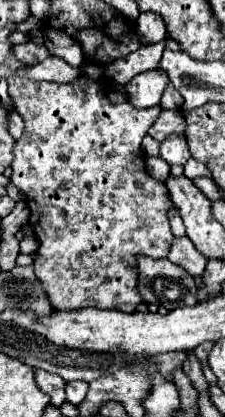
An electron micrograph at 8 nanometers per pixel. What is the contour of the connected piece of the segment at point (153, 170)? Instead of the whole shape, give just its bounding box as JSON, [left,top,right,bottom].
[145,156,170,183]

